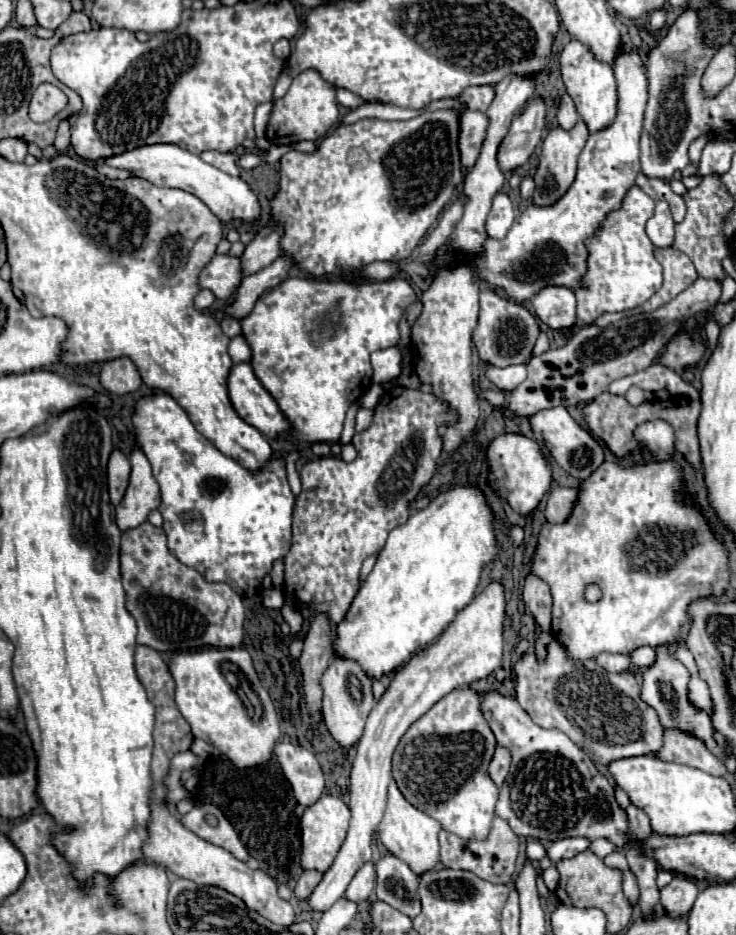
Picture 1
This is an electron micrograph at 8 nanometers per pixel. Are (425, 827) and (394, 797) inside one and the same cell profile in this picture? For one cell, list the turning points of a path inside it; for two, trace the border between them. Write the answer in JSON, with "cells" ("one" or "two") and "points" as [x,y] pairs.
{"cells":"one","points":[[408,814]]}

